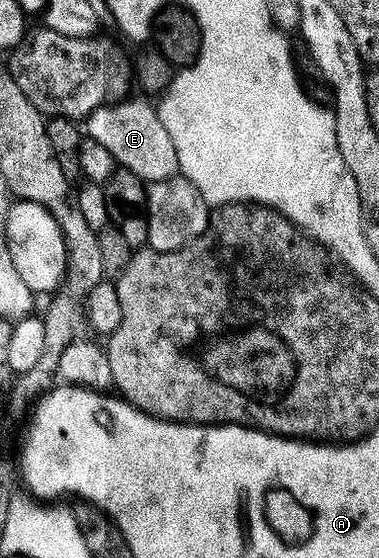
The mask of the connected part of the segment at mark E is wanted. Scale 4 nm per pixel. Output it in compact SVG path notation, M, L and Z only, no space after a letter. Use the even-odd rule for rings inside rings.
M136 97L99 107L84 119L83 130L88 138L107 147L120 169L135 172L146 184L162 182L178 173L175 144L167 128L163 128L163 120L159 120L156 105L144 97Z

